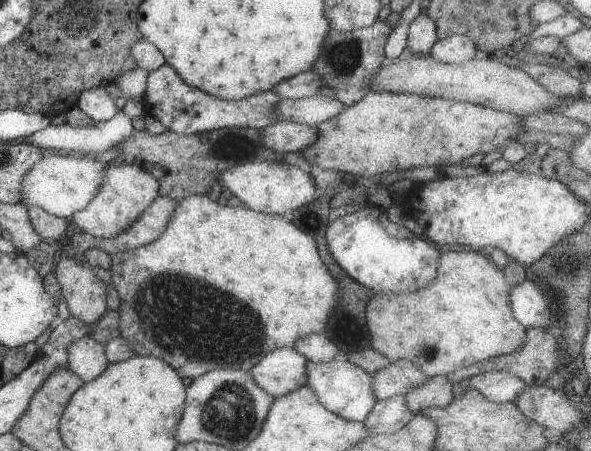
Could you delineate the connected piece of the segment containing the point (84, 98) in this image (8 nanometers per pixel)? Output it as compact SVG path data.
M97 84L81 91L74 104L95 122L103 122L108 121L119 110L113 102L105 91L105 85Z

